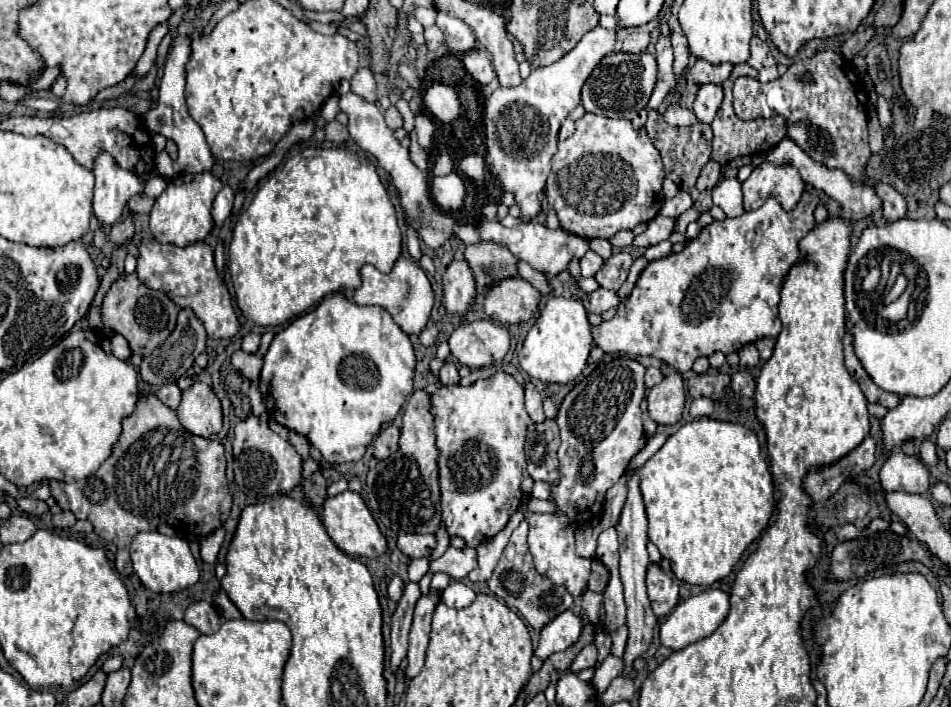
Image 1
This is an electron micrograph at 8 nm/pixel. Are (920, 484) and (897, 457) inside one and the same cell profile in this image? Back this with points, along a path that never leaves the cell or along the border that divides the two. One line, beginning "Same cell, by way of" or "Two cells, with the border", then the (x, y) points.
Same cell, by way of (922, 479)

